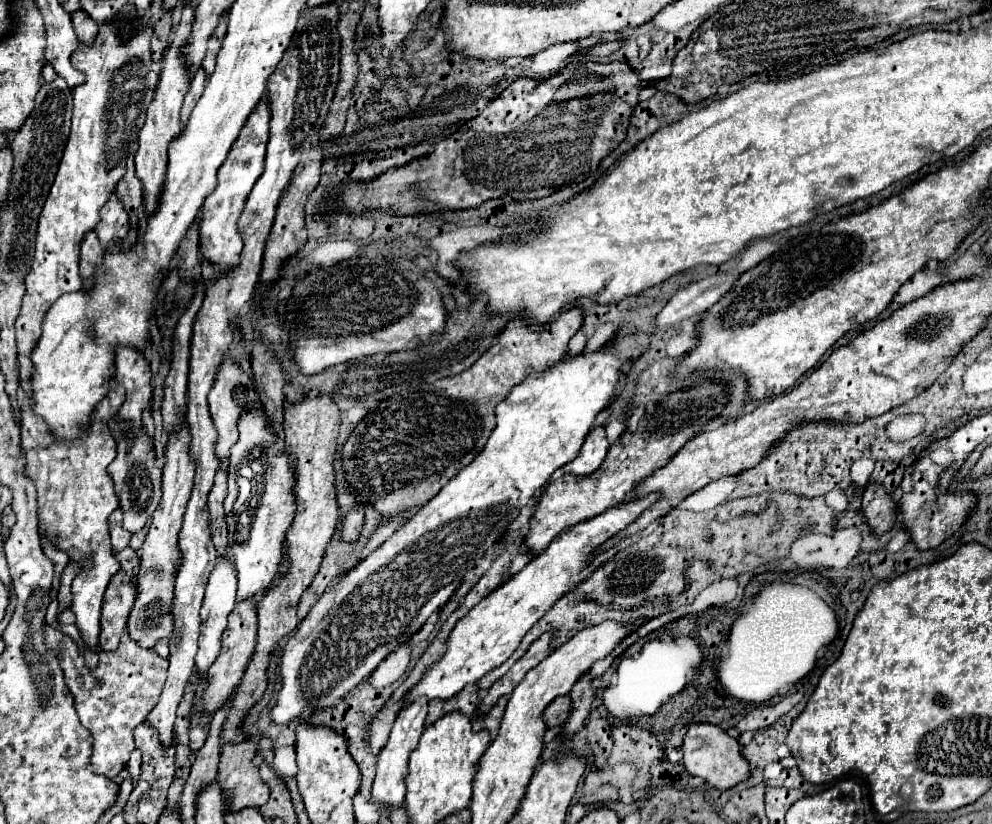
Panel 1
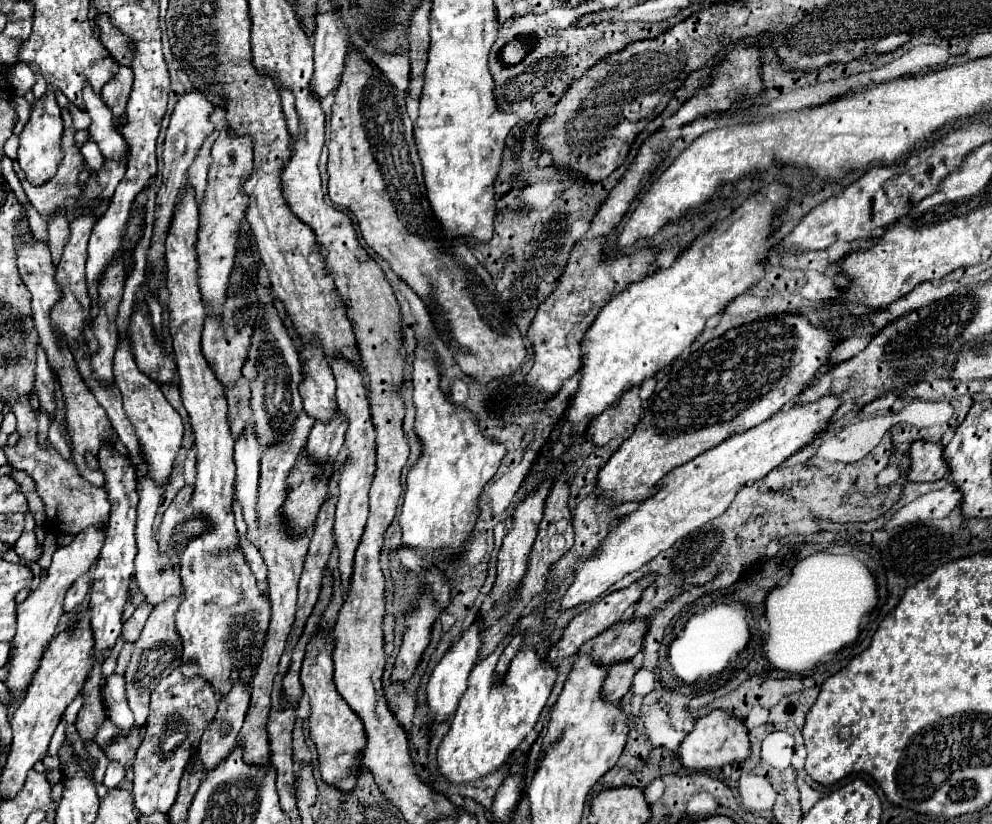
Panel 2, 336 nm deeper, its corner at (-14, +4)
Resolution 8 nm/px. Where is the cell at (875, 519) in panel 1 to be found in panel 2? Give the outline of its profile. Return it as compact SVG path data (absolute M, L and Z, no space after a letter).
M913 442L909 450L911 466L907 472L909 482L937 482L947 472L943 460L943 446L939 442Z

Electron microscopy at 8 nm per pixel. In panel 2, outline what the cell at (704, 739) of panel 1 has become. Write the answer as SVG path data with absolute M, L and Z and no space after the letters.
M713 710L707 716L699 718L693 732L685 736L685 740L679 746L679 760L689 770L717 770L727 764L739 764L747 760L751 754L751 744L747 736L747 728L741 720L731 718L729 714L723 714L723 710Z

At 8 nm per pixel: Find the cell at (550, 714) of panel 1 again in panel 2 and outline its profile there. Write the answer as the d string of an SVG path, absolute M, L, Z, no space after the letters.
M631 662L613 664L607 672L603 688L601 688L601 694L603 694L605 702L619 702L629 692L629 686L631 686L631 680L633 680L635 672L637 670L633 668Z

